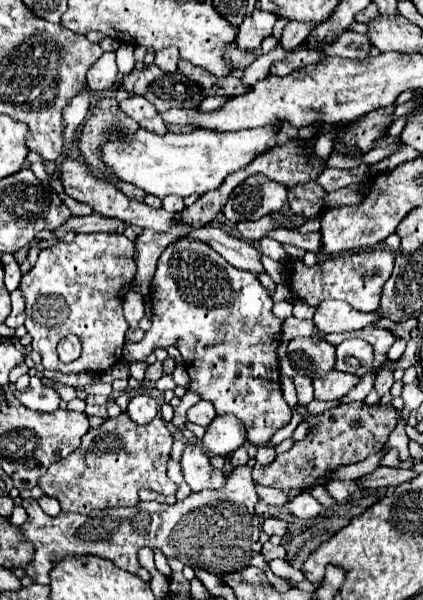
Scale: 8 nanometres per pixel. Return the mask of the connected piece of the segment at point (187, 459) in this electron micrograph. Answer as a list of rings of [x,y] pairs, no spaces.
[[[194,442],[186,444],[180,458],[180,466],[184,472],[184,480],[192,488],[192,492],[200,492],[204,488],[222,488],[226,482],[224,472],[214,470],[206,452],[200,450],[200,446]]]

